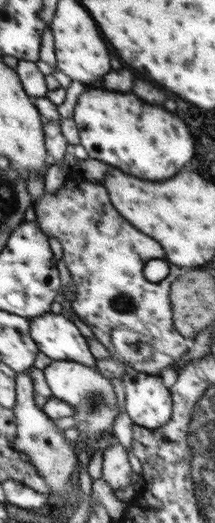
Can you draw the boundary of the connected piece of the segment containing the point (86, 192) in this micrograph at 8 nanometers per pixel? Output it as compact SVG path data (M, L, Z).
M71 169L66 178L66 182L53 193L47 191L32 204L35 210L37 225L46 236L54 236L62 245L63 260L75 282L77 294L71 302L73 312L89 326L98 339L109 351L112 357L118 358L111 343L110 334L114 328L124 327L150 336L150 344L154 348L154 353L150 361L144 361L136 365L139 371L150 375L160 375L163 370L170 368L187 350L186 340L175 329L173 323L173 312L171 309L170 287L174 280L182 274L182 268L170 266L170 274L162 282L148 282L144 270L144 264L152 258L162 258L166 260L166 254L162 246L136 230L128 220L124 220L116 208L112 206L106 188L102 182L92 182L84 178L78 170Z

